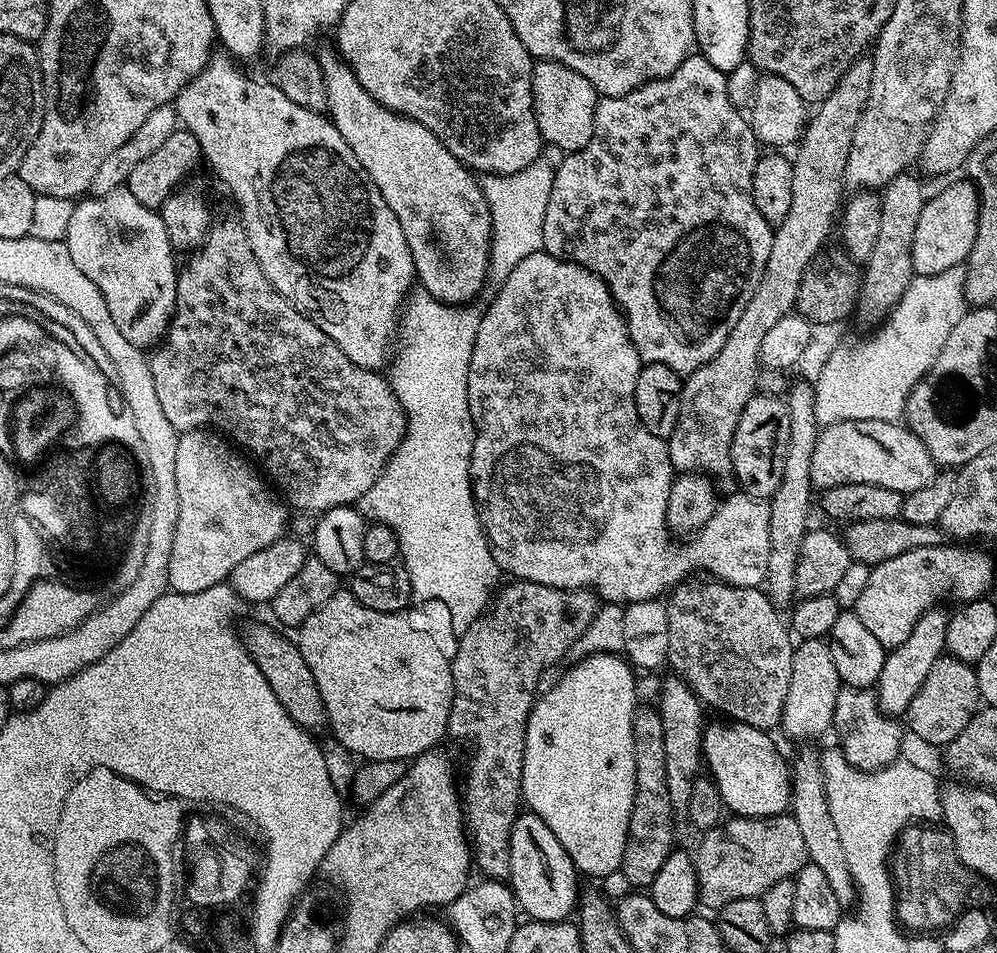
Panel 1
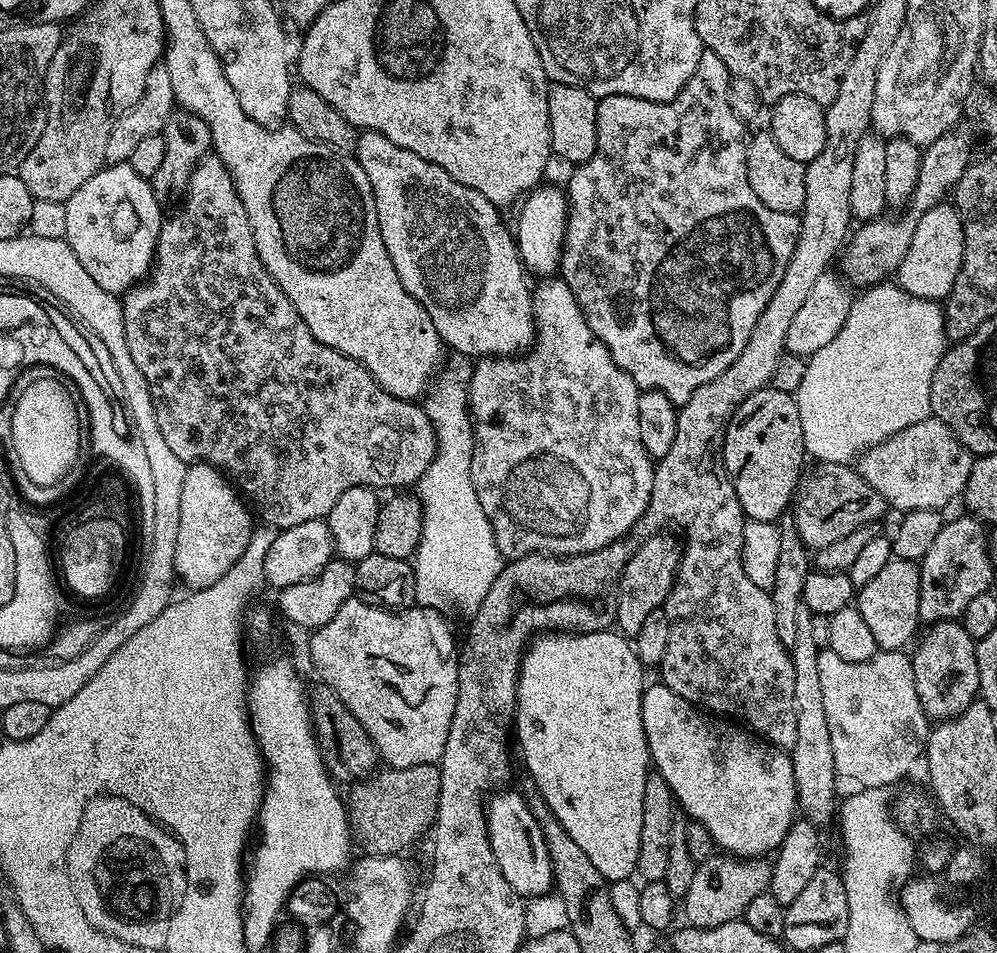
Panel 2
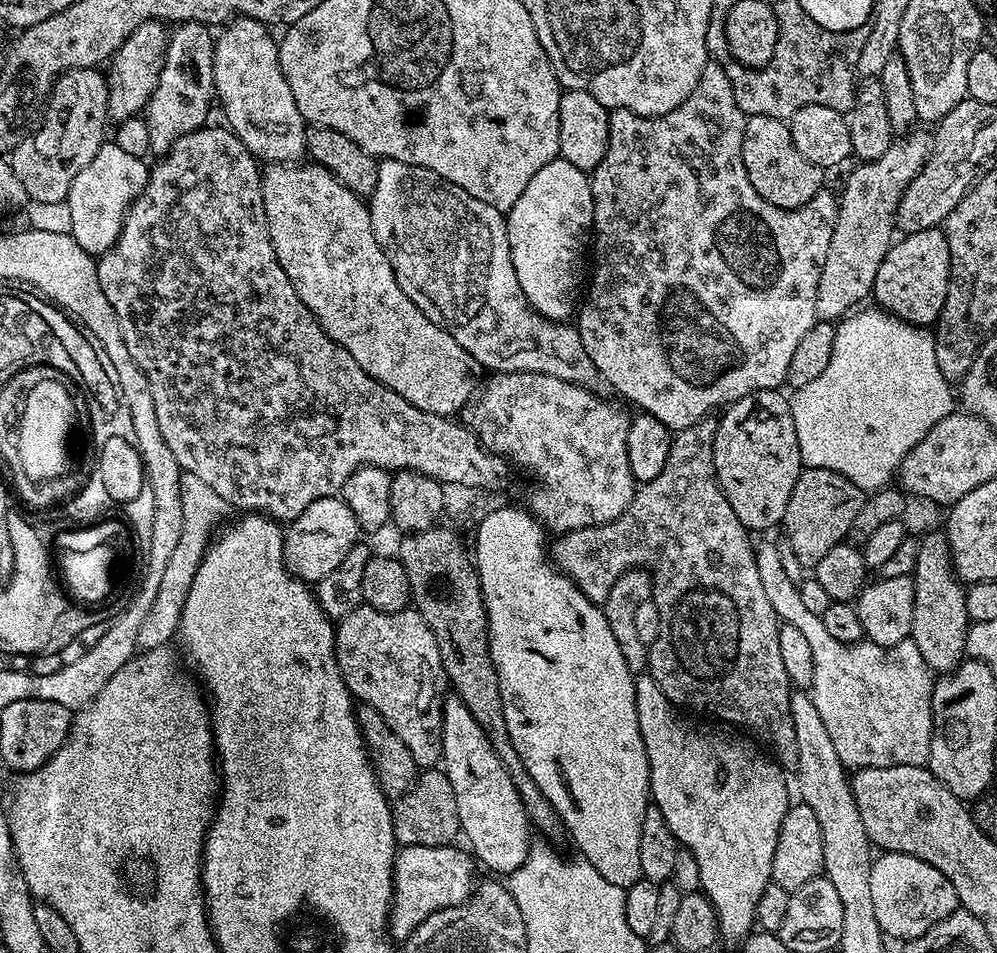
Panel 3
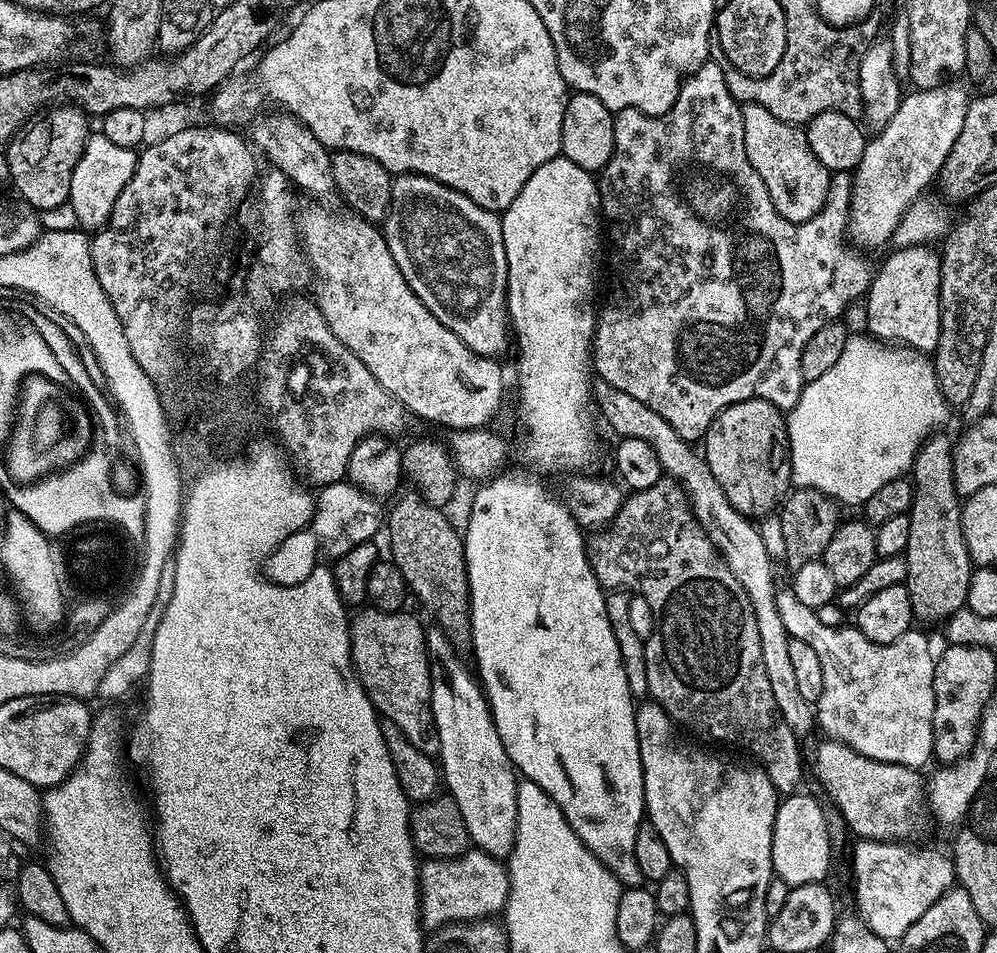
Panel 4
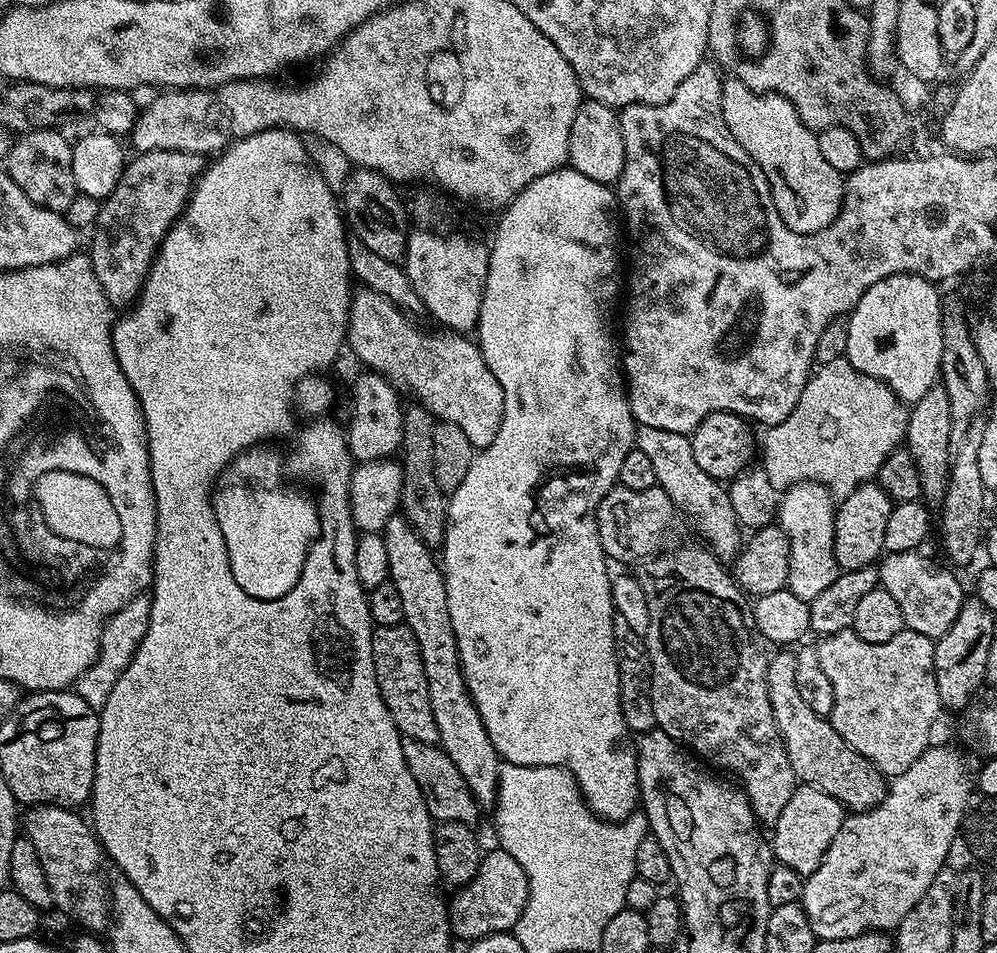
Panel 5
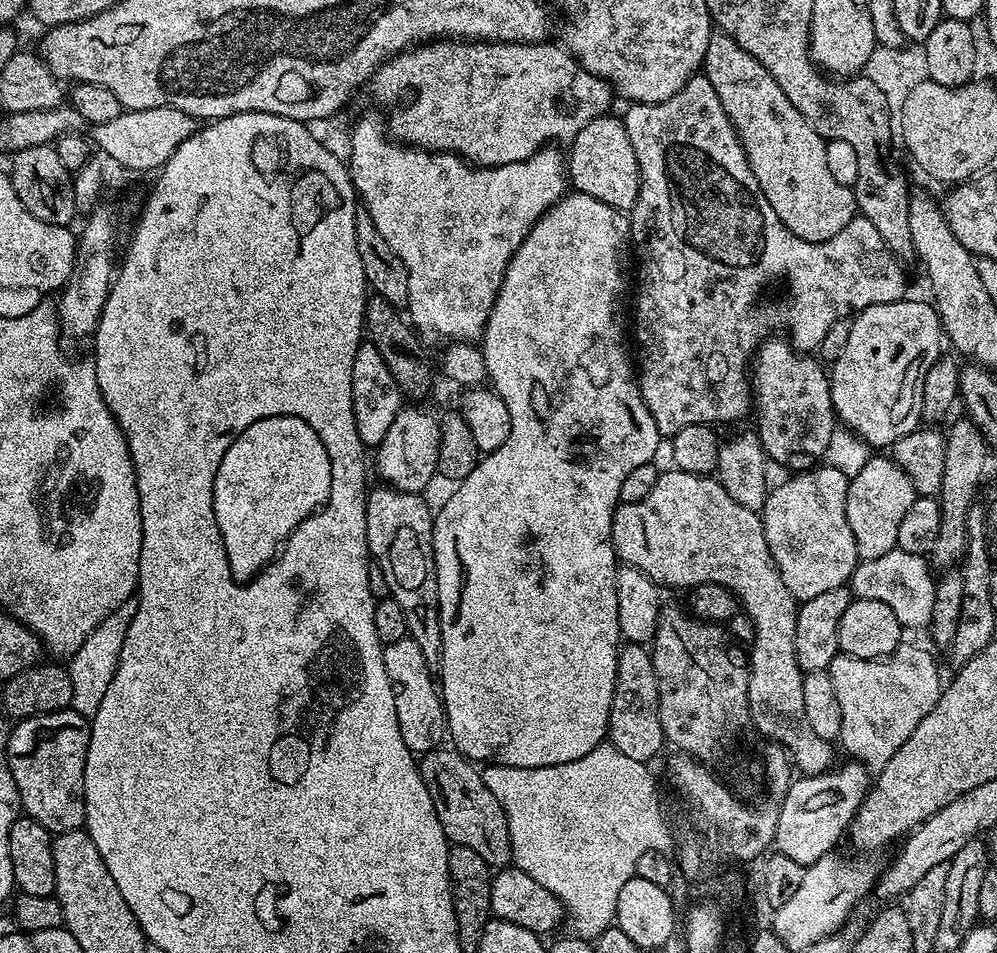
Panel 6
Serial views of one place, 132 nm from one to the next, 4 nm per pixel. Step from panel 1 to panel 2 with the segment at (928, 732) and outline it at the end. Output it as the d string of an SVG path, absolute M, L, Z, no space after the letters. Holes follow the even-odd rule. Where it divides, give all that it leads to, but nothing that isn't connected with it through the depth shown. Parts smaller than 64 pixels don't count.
M942 620L931 625L932 628L924 637L919 637L915 645L916 652L911 653L914 670L914 686L918 690L918 702L922 702L922 710L929 721L949 720L962 714L972 704L977 703L980 695L980 679L978 678L978 658L976 657L977 641L964 628L960 620Z

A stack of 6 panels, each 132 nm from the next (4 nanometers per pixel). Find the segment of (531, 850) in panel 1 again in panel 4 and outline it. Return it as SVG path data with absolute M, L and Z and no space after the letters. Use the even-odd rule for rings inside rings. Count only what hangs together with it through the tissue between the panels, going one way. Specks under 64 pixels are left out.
M432 626L425 631L424 641L426 642L426 654L428 655L428 665L430 666L430 694L432 695L432 713L434 714L434 722L438 730L438 738L440 739L440 754L438 757L439 767L442 769L442 784L446 789L447 795L458 806L458 810L462 810L462 822L466 822L466 830L468 831L468 839L479 851L490 854L497 858L506 858L512 852L514 846L514 838L516 837L516 823L518 822L518 806L516 805L516 786L518 783L518 773L513 768L510 758L506 754L506 750L502 746L502 738L498 738L498 730L494 726L494 718L492 717L492 707L488 704L488 698L484 694L483 687L474 675L473 669L468 668L460 661L461 653L454 647L450 638L444 633L443 629Z

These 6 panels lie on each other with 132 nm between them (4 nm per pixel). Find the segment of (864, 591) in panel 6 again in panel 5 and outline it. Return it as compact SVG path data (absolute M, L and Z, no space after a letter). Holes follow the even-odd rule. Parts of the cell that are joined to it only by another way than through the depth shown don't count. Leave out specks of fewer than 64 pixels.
M919 551L890 552L879 561L879 587L886 590L886 594L894 597L894 602L902 610L902 618L907 631L926 634L934 642L940 639L946 630L958 618L958 610L962 610L966 599L966 591L960 585L960 580L947 567L935 568L926 557L920 556Z

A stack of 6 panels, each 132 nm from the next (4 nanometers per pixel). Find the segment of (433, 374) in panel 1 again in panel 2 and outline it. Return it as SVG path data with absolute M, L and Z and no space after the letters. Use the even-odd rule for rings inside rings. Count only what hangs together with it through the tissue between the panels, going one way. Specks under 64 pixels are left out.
M459 354L451 358L448 369L446 364L431 381L422 400L423 410L436 431L436 457L414 485L414 495L424 511L425 525L448 524L448 544L428 544L427 539L418 542L414 557L416 604L437 610L453 604L458 611L471 614L482 606L482 598L486 598L490 586L494 586L494 578L498 578L506 561L500 555L492 527L482 511L482 502L478 502L478 494L474 494L474 482L470 478L476 429L468 407L468 382L472 379L474 364Z

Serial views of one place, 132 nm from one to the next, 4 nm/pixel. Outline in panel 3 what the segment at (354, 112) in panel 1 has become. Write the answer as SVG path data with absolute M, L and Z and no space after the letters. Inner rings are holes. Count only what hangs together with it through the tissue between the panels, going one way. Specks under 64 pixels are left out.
M397 160L379 161L378 182L370 197L368 213L374 238L378 246L382 246L406 298L410 298L430 322L442 326L466 354L474 357L481 369L488 368L489 373L537 372L585 386L597 383L596 367L590 362L590 354L586 354L576 327L541 316L532 309L526 294L522 294L510 258L505 213L486 206L486 202L478 202L478 198L470 198L462 186L446 182L446 178L434 174L434 170Z

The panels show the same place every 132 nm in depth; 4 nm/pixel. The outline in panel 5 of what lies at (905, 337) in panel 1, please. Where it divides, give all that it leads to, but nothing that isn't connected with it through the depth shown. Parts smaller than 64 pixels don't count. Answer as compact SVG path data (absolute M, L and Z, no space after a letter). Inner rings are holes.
M847 359L821 364L808 377L798 406L782 422L771 425L764 436L762 469L772 486L787 490L793 484L813 480L831 488L833 497L848 496L860 484L867 484L886 458L901 447L908 430L908 412L902 401L881 380L862 374Z

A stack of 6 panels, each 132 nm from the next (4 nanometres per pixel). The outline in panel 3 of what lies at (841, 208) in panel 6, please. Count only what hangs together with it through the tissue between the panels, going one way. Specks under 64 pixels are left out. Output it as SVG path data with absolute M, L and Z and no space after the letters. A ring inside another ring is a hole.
M750 116L744 122L742 138L742 162L746 162L746 174L750 174L750 186L779 208L801 208L814 194L825 187L825 169L814 166L794 146L787 123L769 116Z

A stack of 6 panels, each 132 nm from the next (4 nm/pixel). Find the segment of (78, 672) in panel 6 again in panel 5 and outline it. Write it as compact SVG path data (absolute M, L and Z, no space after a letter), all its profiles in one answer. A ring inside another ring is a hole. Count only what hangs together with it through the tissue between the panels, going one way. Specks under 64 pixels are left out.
M147 591L140 592L122 610L118 610L104 624L100 635L98 654L94 662L85 672L76 679L74 690L86 702L86 706L97 710L106 706L106 698L110 698L110 690L114 690L114 682L122 678L122 670L130 666L142 638L146 634L146 626L150 622L150 606L152 605L151 595Z

